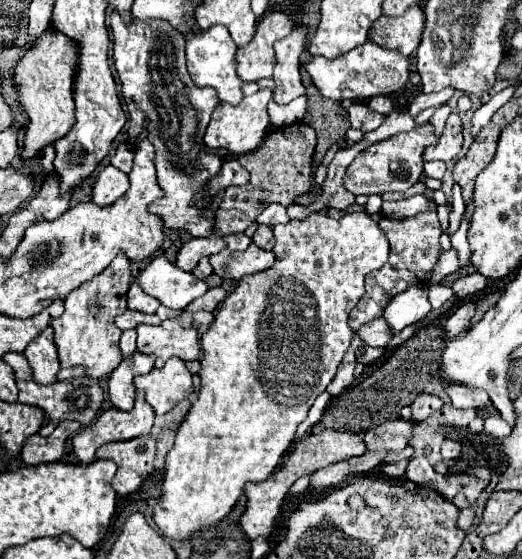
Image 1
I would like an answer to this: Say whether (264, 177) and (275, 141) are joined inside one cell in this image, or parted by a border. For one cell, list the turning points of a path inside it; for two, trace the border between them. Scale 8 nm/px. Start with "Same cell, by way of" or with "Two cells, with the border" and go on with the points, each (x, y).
Same cell, by way of (262, 159)

